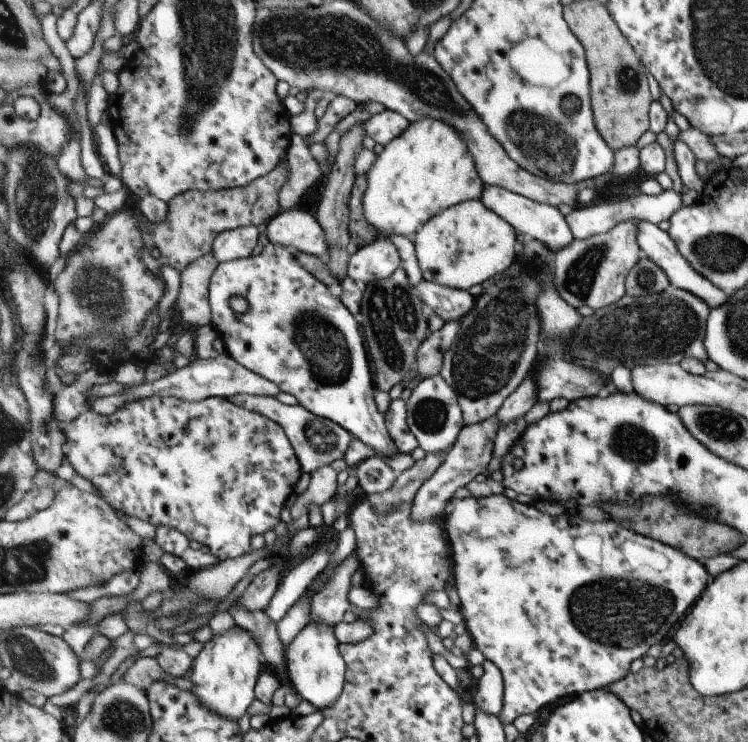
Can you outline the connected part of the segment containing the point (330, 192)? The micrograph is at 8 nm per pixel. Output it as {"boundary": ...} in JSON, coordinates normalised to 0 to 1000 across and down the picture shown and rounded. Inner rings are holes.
{"boundary":[[[480,167],[475,170],[472,175],[467,175],[461,183],[456,185],[453,191],[453,202],[448,210],[448,217],[444,221],[443,228],[443,243],[437,245],[434,256],[432,256],[432,264],[426,270],[426,278],[420,287],[426,298],[426,302],[434,310],[434,318],[437,318],[437,326],[440,326],[440,344],[439,350],[436,350],[443,369],[459,380],[461,375],[467,373],[467,354],[469,348],[472,348],[473,338],[469,326],[468,317],[468,280],[467,270],[469,267],[471,256],[473,252],[473,245],[477,243],[477,229],[475,229],[475,213],[485,199],[485,183],[491,183],[491,175],[488,175],[488,167]],[[461,372],[460,375],[457,375]]]}

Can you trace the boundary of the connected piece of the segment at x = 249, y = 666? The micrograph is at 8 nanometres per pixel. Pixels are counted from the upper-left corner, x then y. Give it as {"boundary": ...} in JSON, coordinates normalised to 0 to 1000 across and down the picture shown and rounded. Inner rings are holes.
{"boundary":[[[314,842],[314,846],[286,857],[273,868],[259,887],[253,915],[261,926],[255,933],[293,965],[322,970],[341,946],[346,911],[356,900],[358,896],[352,887],[350,871],[341,863],[341,857],[336,857],[336,852],[330,852],[328,846]]]}

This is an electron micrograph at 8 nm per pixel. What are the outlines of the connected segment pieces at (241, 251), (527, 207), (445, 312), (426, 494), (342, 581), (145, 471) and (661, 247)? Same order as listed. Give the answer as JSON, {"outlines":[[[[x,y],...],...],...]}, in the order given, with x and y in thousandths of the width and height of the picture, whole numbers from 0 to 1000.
{"outlines":[[[[345,305],[320,306],[290,317],[283,341],[293,353],[333,348],[346,326],[350,307]]],[[[659,248],[650,249],[650,256],[642,268],[651,276],[651,280],[671,291],[680,302],[687,303],[693,309],[693,313],[705,315],[711,322],[723,323],[737,340],[746,341],[761,333],[763,327],[770,326],[766,315],[763,315],[763,307],[761,307],[761,302],[755,296],[755,291],[742,278],[718,272],[717,270],[678,256],[678,253],[659,251]]],[[[566,377],[556,385],[567,407],[576,412],[596,435],[615,434],[618,429],[635,415],[638,403],[630,394],[619,389],[604,389],[584,380]]],[[[656,561],[654,566],[646,566],[640,571],[622,573],[616,585],[612,588],[611,596],[606,604],[598,611],[592,625],[582,636],[582,642],[576,647],[571,647],[563,660],[557,663],[557,668],[552,675],[552,687],[549,687],[549,698],[555,704],[568,704],[568,701],[592,699],[595,695],[595,685],[600,675],[608,668],[611,658],[624,655],[627,650],[632,650],[643,636],[651,636],[651,629],[656,617],[659,617],[659,604],[662,604],[662,590],[664,590],[664,580],[667,580],[670,569],[662,561]]],[[[475,736],[475,743],[467,747],[443,774],[437,788],[426,796],[418,807],[416,819],[416,836],[426,836],[437,844],[451,844],[469,822],[469,814],[464,801],[471,792],[469,782],[477,767],[483,767],[483,749],[480,749],[480,736]]],[[[202,534],[178,539],[164,544],[154,558],[138,559],[127,555],[120,550],[111,555],[103,566],[99,566],[90,577],[84,578],[90,588],[90,600],[87,601],[88,620],[99,632],[99,636],[112,642],[116,647],[124,650],[127,658],[134,658],[134,666],[140,670],[142,675],[163,694],[180,695],[189,701],[203,705],[210,709],[226,709],[239,717],[245,717],[253,728],[262,728],[271,736],[277,736],[281,744],[297,756],[314,753],[330,744],[336,744],[336,728],[341,720],[360,717],[370,709],[370,704],[381,699],[381,677],[389,666],[394,664],[394,655],[406,633],[404,623],[394,609],[393,600],[388,589],[384,588],[377,573],[370,571],[366,566],[346,558],[336,555],[332,550],[325,550],[314,544],[306,536],[279,535],[270,540],[255,542],[242,539],[231,534]]],[[[868,298],[854,302],[854,332],[858,334],[860,344],[868,348],[889,364],[889,369],[894,372],[900,385],[920,391],[929,395],[934,402],[945,406],[951,415],[965,414],[967,410],[976,403],[976,396],[967,394],[967,388],[961,388],[959,383],[953,383],[951,377],[945,377],[945,372],[940,372],[937,367],[932,367],[917,348],[910,342],[902,323],[893,311],[886,311],[878,302]]]]}

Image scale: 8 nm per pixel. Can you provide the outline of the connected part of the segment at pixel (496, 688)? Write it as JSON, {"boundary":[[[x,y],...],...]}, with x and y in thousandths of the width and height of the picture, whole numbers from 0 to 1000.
{"boundary":[[[650,888],[644,895],[646,911],[636,916],[638,926],[632,934],[635,954],[648,957],[651,962],[667,965],[672,960],[675,949],[675,919],[670,902],[662,892]]]}

